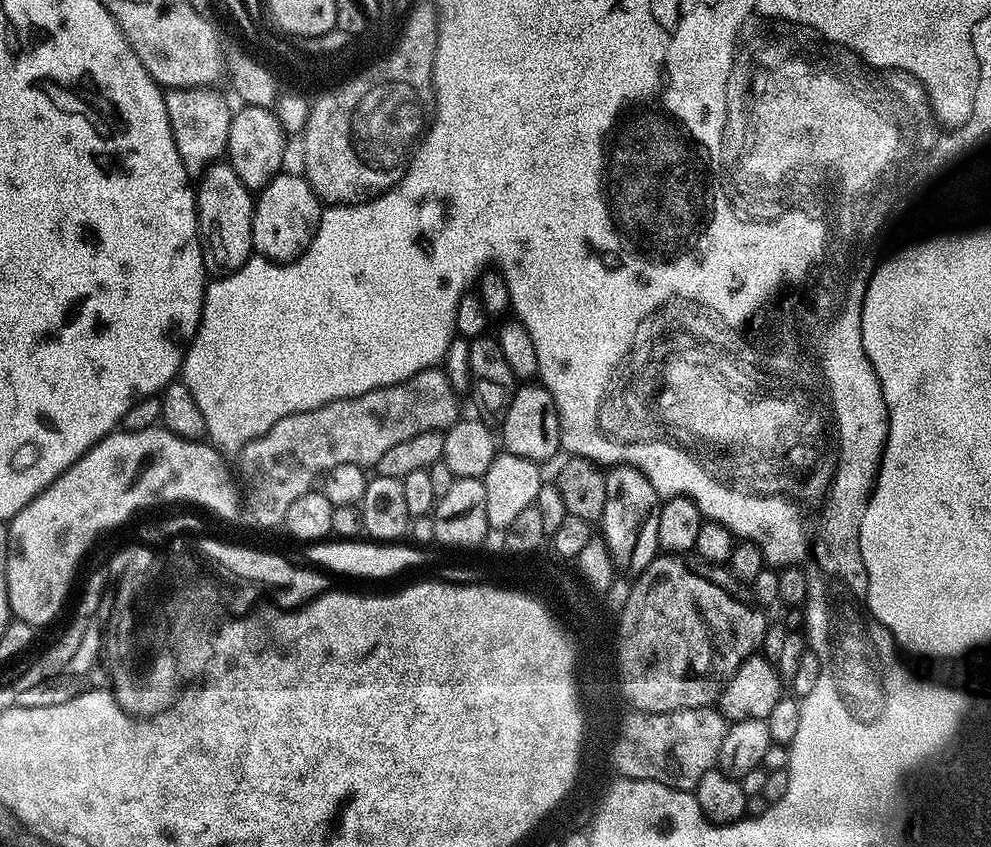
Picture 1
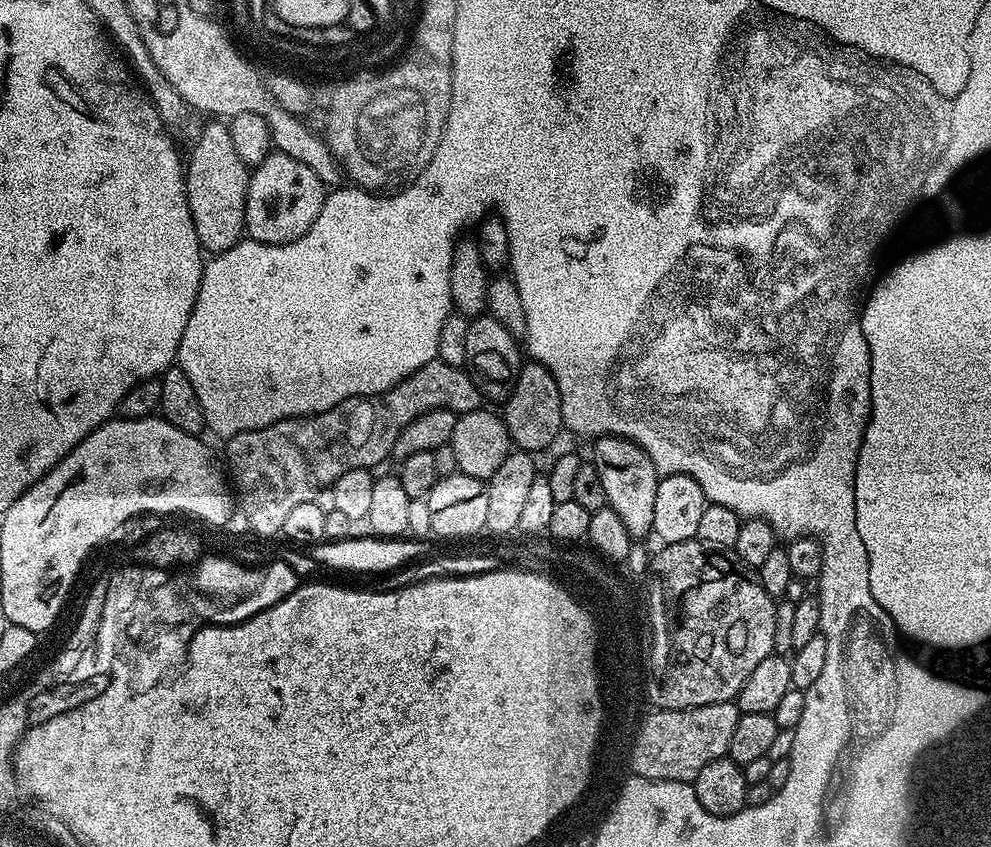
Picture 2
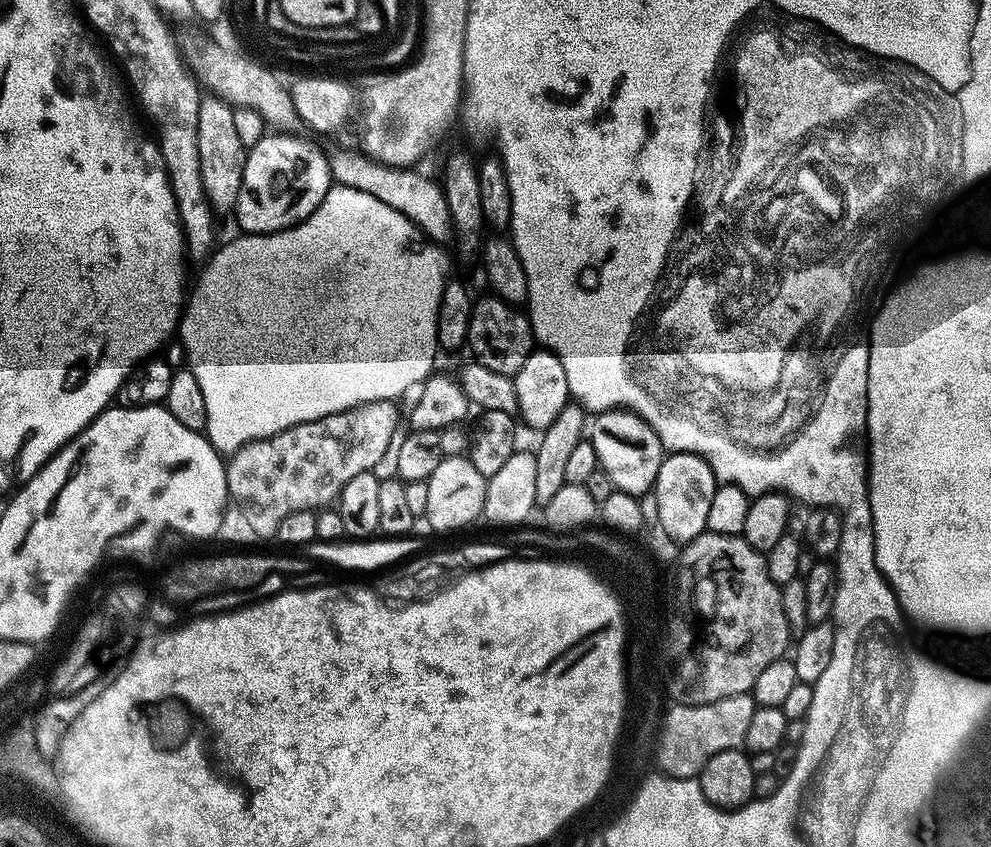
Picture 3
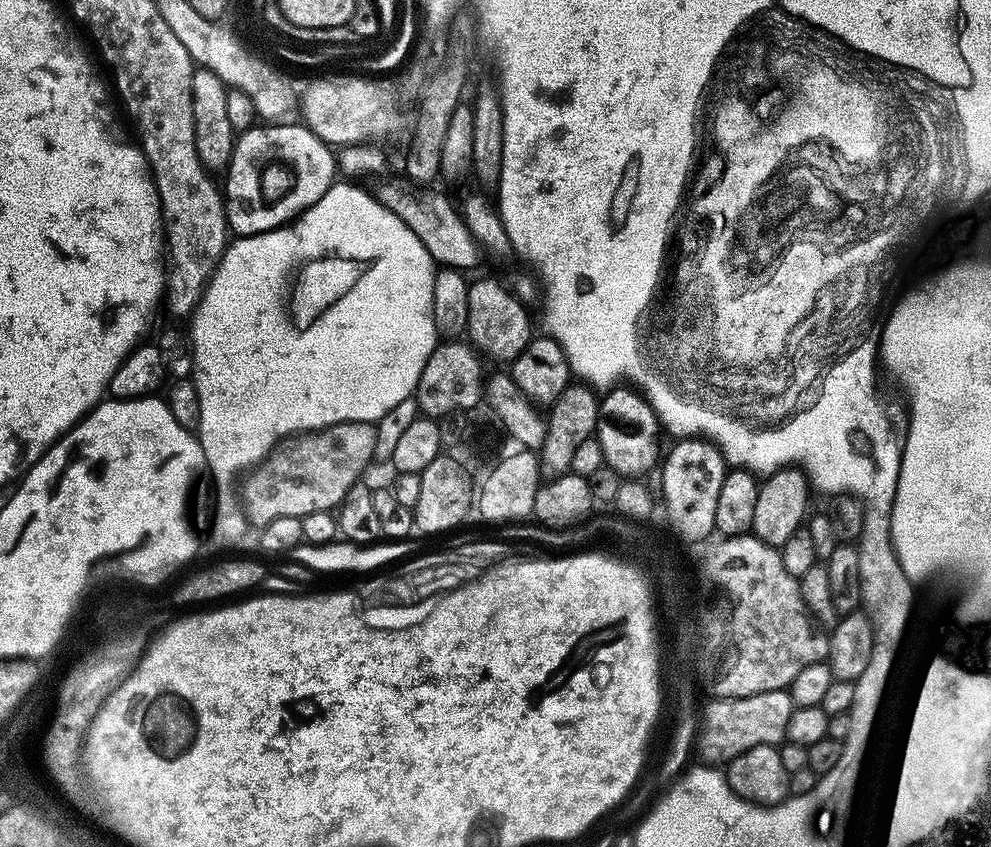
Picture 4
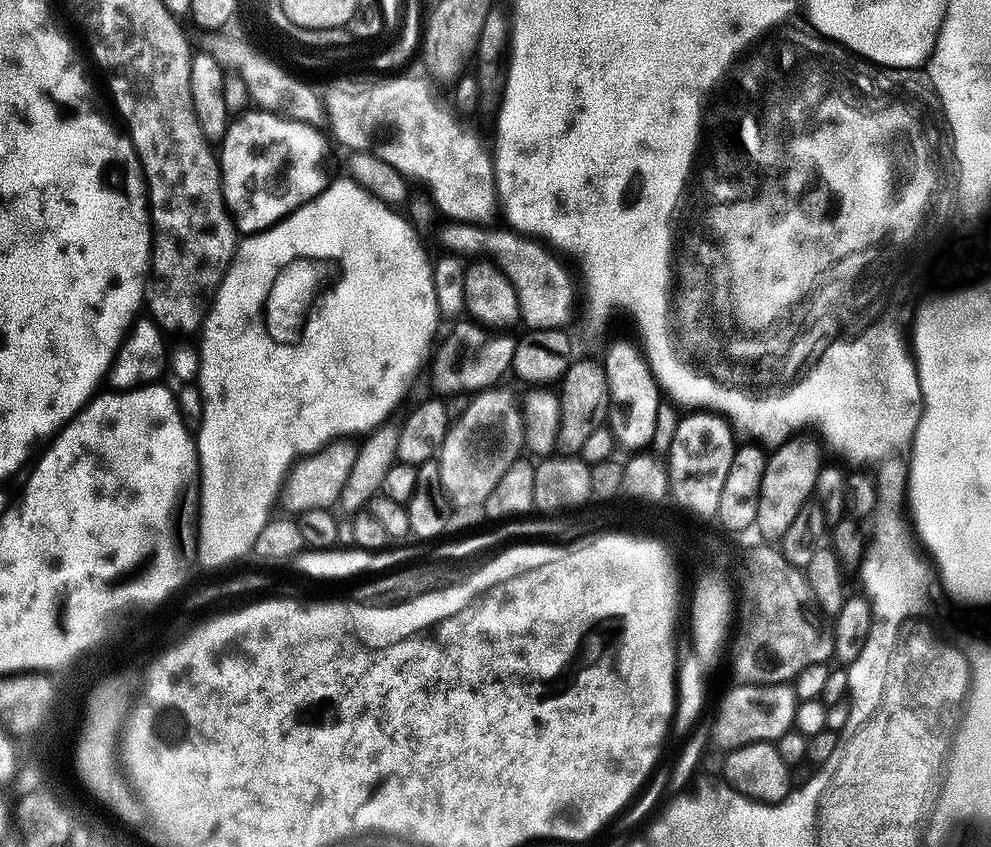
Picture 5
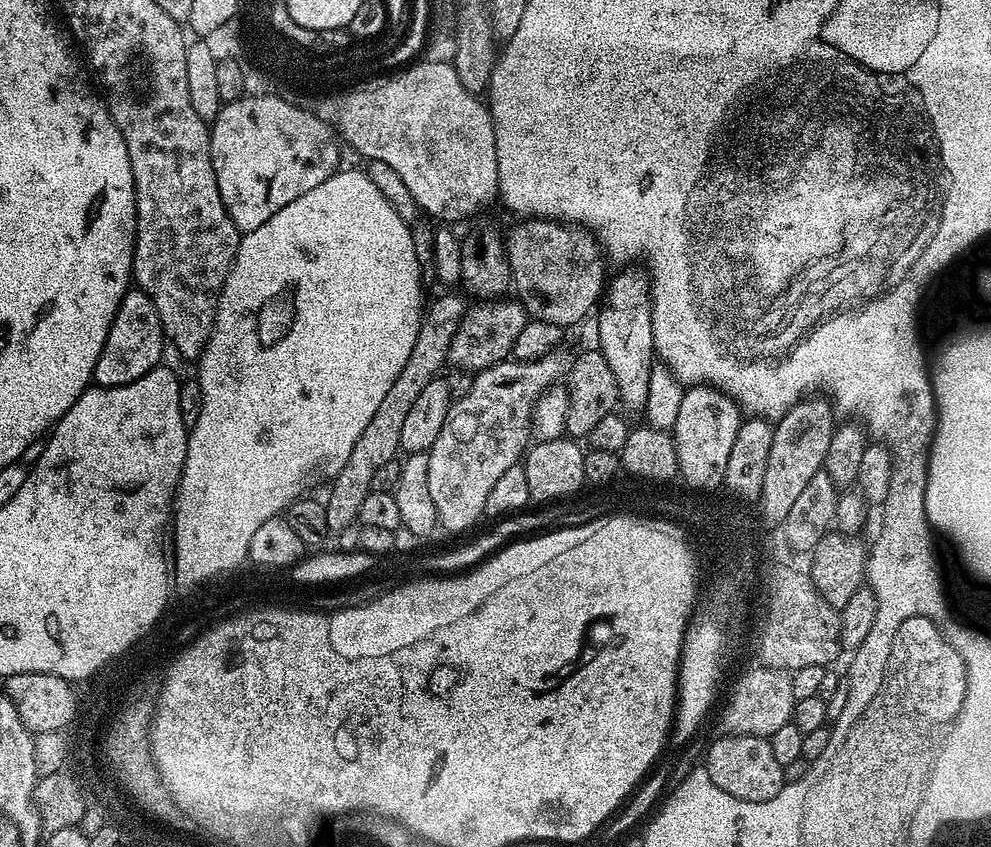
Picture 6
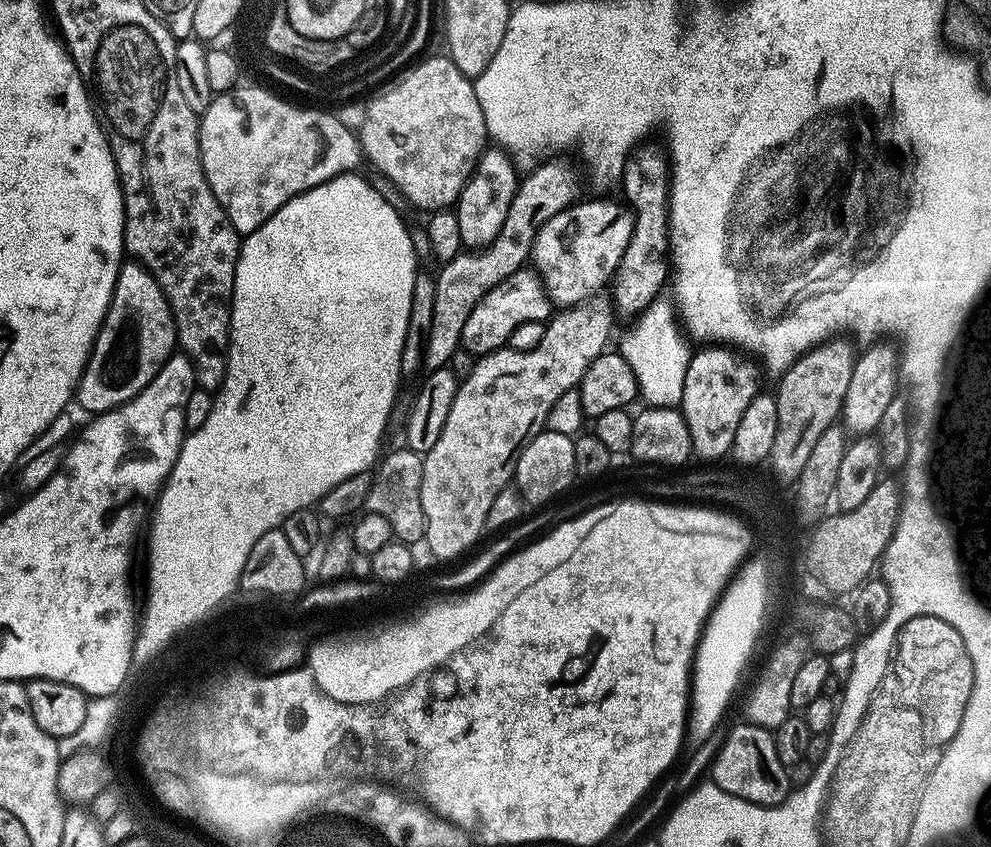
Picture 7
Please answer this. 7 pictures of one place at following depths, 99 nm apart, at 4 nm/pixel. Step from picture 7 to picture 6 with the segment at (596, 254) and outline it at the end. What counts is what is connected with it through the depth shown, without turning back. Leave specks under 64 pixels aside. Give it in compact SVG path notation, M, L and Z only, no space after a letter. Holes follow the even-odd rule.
M532 218L527 222L520 222L512 232L512 241L506 244L508 266L512 270L511 287L514 292L516 288L515 295L532 320L545 320L561 326L576 324L592 307L595 309L601 299L605 280L604 272L600 269L600 260L586 241L580 240L576 244L572 232L573 229L563 223L553 222L547 218Z

